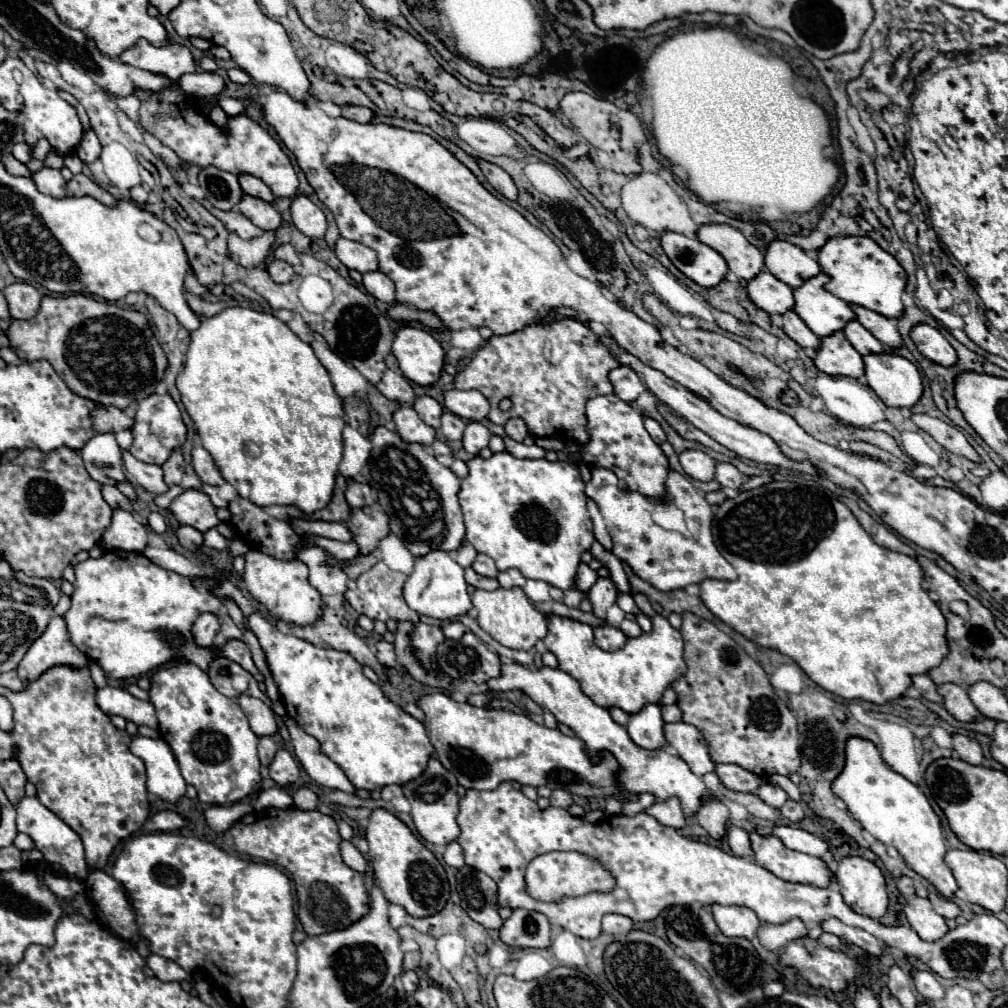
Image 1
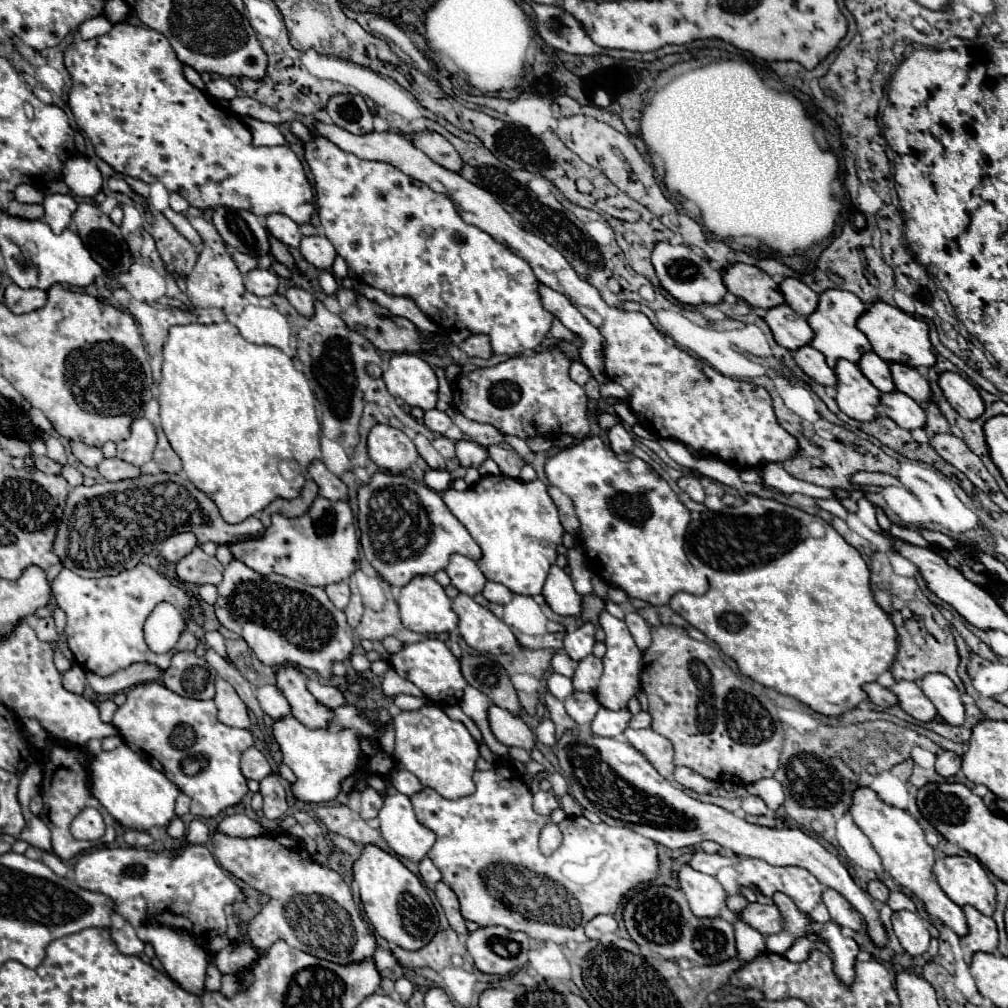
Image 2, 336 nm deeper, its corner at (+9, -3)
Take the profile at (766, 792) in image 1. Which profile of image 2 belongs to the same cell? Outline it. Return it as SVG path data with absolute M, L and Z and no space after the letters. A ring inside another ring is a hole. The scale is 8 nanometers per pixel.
M747 795L743 799L743 811L749 813L749 815L769 815L771 809L765 805L765 801L761 797L755 797L755 795Z

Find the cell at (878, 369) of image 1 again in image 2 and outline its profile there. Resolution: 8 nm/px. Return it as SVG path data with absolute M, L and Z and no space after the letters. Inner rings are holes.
M901 391L881 393L881 411L883 415L891 417L903 429L915 429L925 425L925 411L923 407Z

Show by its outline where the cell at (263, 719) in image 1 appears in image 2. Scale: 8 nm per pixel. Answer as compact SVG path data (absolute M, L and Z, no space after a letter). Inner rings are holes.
M217 679L215 683L217 693L215 693L215 705L219 707L219 721L229 725L229 727L239 727L239 729L249 729L251 719L249 719L249 709L247 705L239 699L237 691L223 679Z

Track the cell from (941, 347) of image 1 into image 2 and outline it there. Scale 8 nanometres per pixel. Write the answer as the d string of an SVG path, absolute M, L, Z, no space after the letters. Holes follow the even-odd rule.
M943 371L939 375L939 387L945 395L945 399L959 411L959 415L967 419L975 419L985 411L985 405L977 393L977 389L959 373Z

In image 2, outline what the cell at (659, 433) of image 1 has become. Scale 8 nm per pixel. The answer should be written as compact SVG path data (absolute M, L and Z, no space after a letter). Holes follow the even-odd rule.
M619 423L619 425L613 425L613 427L607 431L607 435L609 435L609 441L611 441L611 449L613 449L617 455L621 455L621 453L631 453L631 451L633 451L635 441L633 441L631 433L629 433L621 423Z

